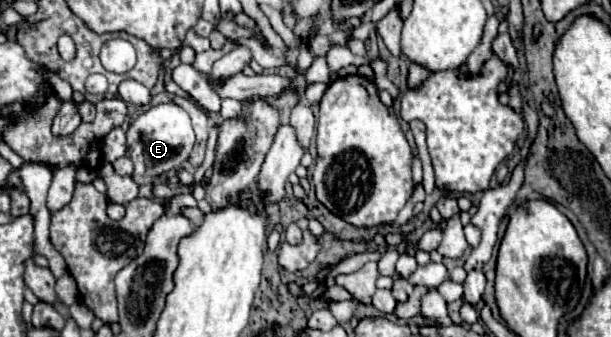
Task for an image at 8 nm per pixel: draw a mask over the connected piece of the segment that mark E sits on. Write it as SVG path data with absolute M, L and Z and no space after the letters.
M166 102L150 108L148 112L140 114L126 132L128 138L128 152L126 156L134 162L134 182L154 184L162 172L172 170L176 164L184 162L194 148L194 130L190 126L190 116L176 104Z

